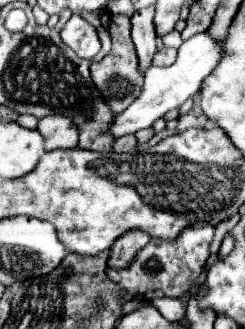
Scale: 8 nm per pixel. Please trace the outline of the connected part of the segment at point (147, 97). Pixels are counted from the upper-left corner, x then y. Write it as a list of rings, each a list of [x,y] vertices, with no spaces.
[[[203,32],[203,34],[197,34],[197,36],[193,36],[181,44],[175,64],[171,64],[167,68],[157,68],[151,64],[145,72],[145,86],[141,90],[141,96],[127,110],[123,110],[121,114],[117,114],[113,118],[113,122],[109,124],[109,136],[121,138],[127,134],[135,134],[137,130],[151,128],[151,124],[157,118],[165,116],[173,108],[179,108],[187,98],[191,98],[199,92],[201,82],[213,72],[221,54],[223,54],[223,42],[217,44],[213,38],[209,38]]]

